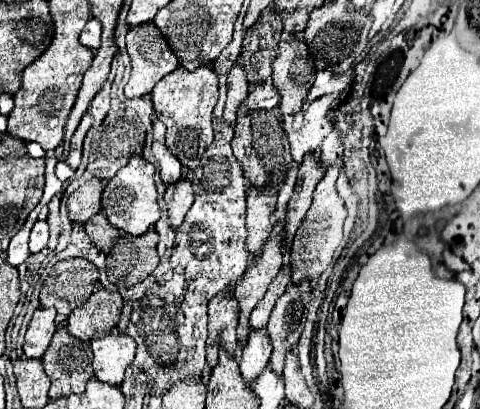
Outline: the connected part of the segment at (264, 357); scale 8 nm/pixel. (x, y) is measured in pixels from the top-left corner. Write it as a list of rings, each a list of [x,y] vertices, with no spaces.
[[[263,330],[251,332],[247,346],[243,348],[243,358],[239,364],[241,376],[247,386],[251,386],[255,378],[261,376],[263,368],[267,368],[269,356],[271,356],[271,342],[267,340],[267,334]]]

